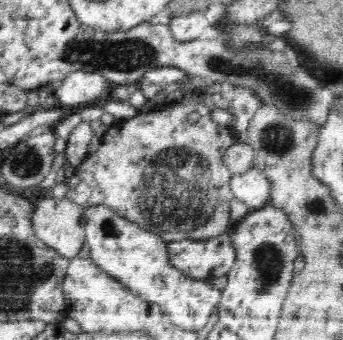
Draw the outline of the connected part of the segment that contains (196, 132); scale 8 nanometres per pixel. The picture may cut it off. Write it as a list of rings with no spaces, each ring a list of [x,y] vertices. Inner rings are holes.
[[[189,84],[175,85],[168,95],[162,93],[161,99],[150,100],[158,109],[138,112],[134,117],[117,120],[107,128],[98,150],[74,168],[80,184],[68,189],[65,198],[84,208],[106,206],[122,218],[138,222],[140,228],[154,232],[166,244],[183,239],[208,241],[232,228],[234,222],[230,219],[230,202],[233,195],[229,180],[233,172],[226,163],[226,150],[236,142],[236,131],[212,121],[212,106],[209,103],[192,102],[189,95],[196,92]],[[190,116],[194,116],[194,120],[196,116],[200,118],[192,123],[188,122]]]

